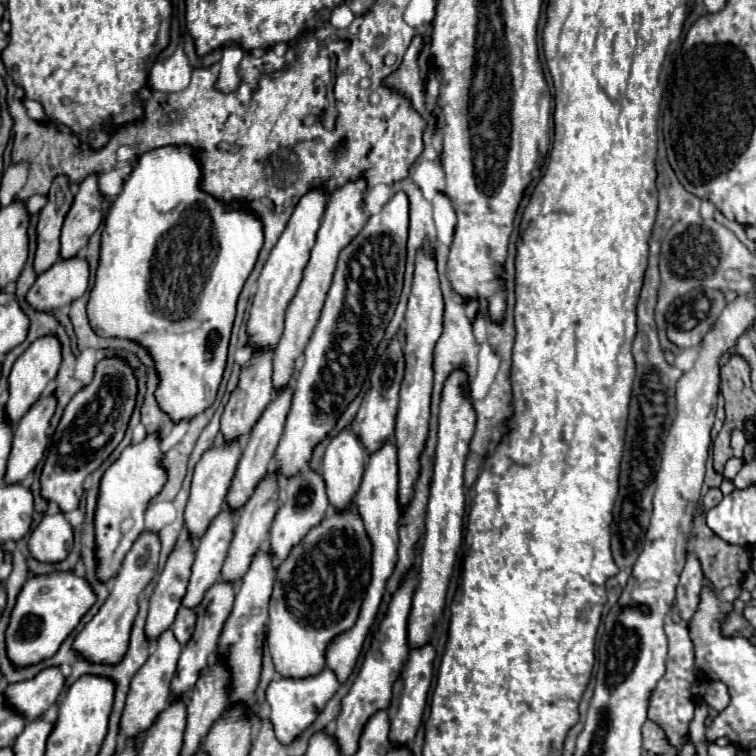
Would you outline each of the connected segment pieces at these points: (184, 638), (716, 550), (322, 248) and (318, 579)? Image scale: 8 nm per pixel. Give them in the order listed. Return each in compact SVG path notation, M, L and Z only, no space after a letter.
M181 607L177 611L177 617L171 625L171 631L175 635L175 639L181 643L181 645L187 645L187 641L191 639L193 635L193 629L195 629L195 611L189 611L185 607Z
M711 487L707 491L707 495L703 497L703 509L701 511L695 511L693 515L693 529L691 529L691 541L695 541L695 553L703 565L703 573L705 577L713 583L715 589L723 589L723 587L729 587L729 585L739 585L743 575L751 569L751 551L747 547L739 547L739 545L731 545L727 541L723 541L721 537L717 537L705 523L705 513L707 509L715 507L719 501L723 499L723 493L719 491L719 487Z
M359 179L359 181L353 181L353 183L347 183L347 185L339 187L329 197L325 215L321 219L321 227L317 231L315 247L311 249L311 259L309 259L309 263L303 271L303 281L301 281L295 297L291 299L289 307L287 307L285 331L283 331L283 337L281 337L281 341L279 341L279 345L273 353L273 387L275 387L275 391L281 391L291 383L297 359L303 355L303 351L309 343L309 337L311 337L311 333L313 333L313 329L319 321L323 301L325 301L325 295L331 287L331 279L333 279L333 273L335 273L337 257L357 237L357 233L365 225L363 191L365 191L365 181Z
M349 507L347 511L329 511L327 517L305 535L305 539L293 547L289 557L279 565L273 595L269 603L269 625L267 625L267 645L273 657L275 669L281 677L303 679L317 675L325 669L325 651L331 639L357 621L363 595L371 579L371 541L363 529L361 517Z

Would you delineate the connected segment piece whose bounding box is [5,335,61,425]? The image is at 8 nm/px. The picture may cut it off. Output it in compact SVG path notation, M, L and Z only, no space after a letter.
M51 335L33 341L31 347L13 363L13 369L9 375L9 401L5 405L5 415L11 425L15 425L29 411L29 407L39 399L47 383L55 379L59 365L61 365L61 345Z

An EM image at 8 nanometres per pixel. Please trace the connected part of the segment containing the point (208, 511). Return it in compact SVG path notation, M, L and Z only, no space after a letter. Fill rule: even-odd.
M233 441L233 443L213 445L197 463L195 473L193 473L193 483L191 483L191 495L189 495L189 501L185 507L185 529L193 541L199 539L207 531L209 523L221 513L223 501L225 501L229 483L235 475L239 457L241 457L241 443Z

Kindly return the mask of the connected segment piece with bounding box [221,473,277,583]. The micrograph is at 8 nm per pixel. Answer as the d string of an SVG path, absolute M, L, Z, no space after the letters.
M271 473L267 475L255 489L255 493L251 495L251 499L247 501L247 505L241 509L241 513L235 519L235 533L233 533L233 543L229 547L229 555L223 563L221 569L221 577L227 583L235 583L241 581L243 575L247 573L251 559L255 557L255 553L265 547L265 541L269 537L269 527L273 523L273 517L277 513L277 475Z

